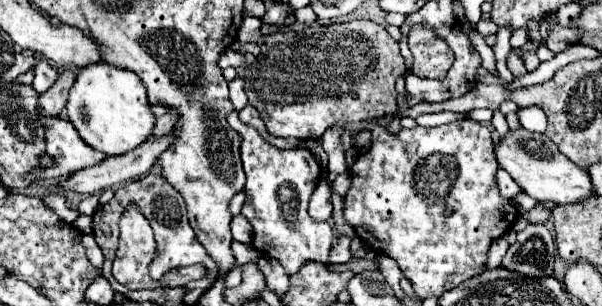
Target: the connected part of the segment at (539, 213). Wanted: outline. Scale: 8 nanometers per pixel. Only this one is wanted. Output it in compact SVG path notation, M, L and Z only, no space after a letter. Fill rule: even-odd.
M532 208L532 210L530 210L530 212L526 212L524 216L528 218L528 222L530 222L530 224L544 224L544 222L548 220L548 216L550 216L550 214L548 214L544 208Z

